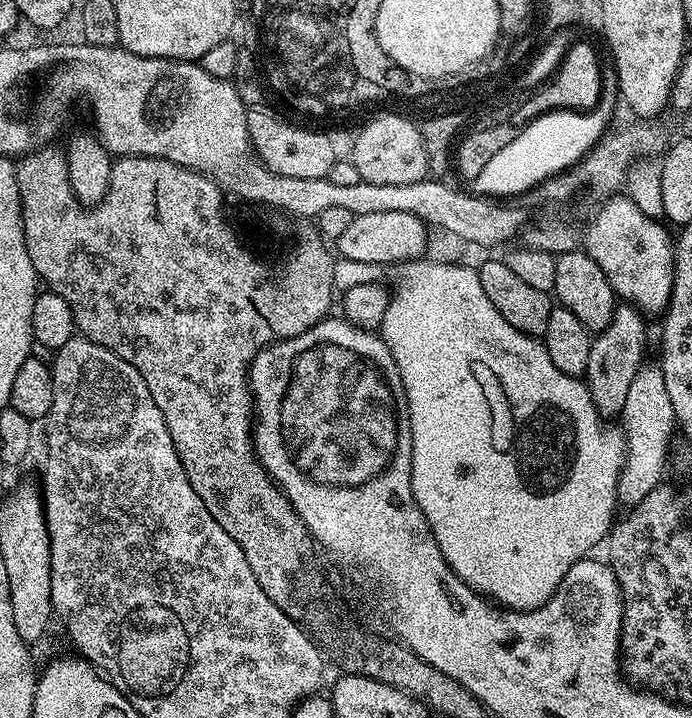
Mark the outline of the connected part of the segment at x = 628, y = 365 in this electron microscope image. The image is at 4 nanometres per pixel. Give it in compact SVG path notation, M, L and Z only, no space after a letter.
M620 302L617 303L616 313L612 315L610 326L595 333L590 346L590 362L586 362L583 379L601 417L619 417L623 413L630 391L630 382L634 382L634 374L638 374L640 365L645 363L643 319L645 320L645 317L639 308L634 308L627 302Z

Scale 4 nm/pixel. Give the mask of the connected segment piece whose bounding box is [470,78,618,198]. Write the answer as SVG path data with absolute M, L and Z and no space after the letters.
M605 79L600 90L600 100L595 108L582 112L545 112L543 116L523 125L517 131L516 137L506 146L502 146L502 150L498 150L494 158L490 158L490 163L483 168L482 174L478 174L478 178L471 181L471 191L485 198L516 196L527 188L535 189L557 172L571 168L605 135L607 128L604 127L612 116L612 103L618 100L617 92L615 79Z

